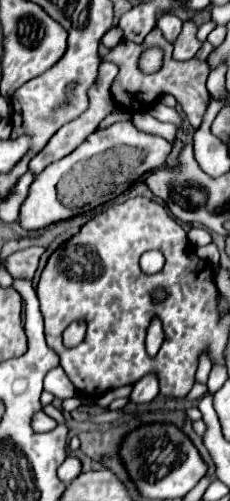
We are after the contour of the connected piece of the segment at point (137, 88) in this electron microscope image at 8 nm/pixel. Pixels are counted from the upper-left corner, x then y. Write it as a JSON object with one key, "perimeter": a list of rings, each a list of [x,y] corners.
{"perimeter":[[[154,28],[154,30],[148,34],[148,38],[146,38],[144,44],[146,44],[146,46],[160,46],[160,48],[164,50],[164,66],[162,66],[162,70],[156,72],[154,76],[146,76],[146,74],[142,74],[142,72],[138,70],[136,62],[138,62],[138,56],[140,56],[140,46],[134,44],[134,42],[130,42],[130,40],[122,40],[122,42],[116,44],[106,56],[100,56],[104,62],[114,62],[114,64],[118,66],[118,74],[116,74],[116,78],[114,78],[114,82],[112,82],[112,88],[110,88],[114,104],[116,104],[120,110],[128,112],[128,102],[140,102],[142,106],[138,106],[138,110],[144,110],[144,112],[146,112],[152,104],[156,104],[156,100],[158,100],[160,96],[172,94],[172,96],[178,100],[178,104],[180,104],[184,116],[188,118],[188,122],[190,122],[194,128],[198,128],[200,122],[202,122],[204,110],[206,110],[206,106],[208,106],[208,98],[210,98],[210,94],[208,94],[208,90],[206,90],[206,78],[208,78],[208,72],[210,72],[208,62],[206,62],[206,60],[198,60],[198,58],[192,58],[192,60],[186,60],[186,62],[176,62],[176,60],[172,58],[172,44],[164,38],[164,34],[162,34],[158,28]]]}

